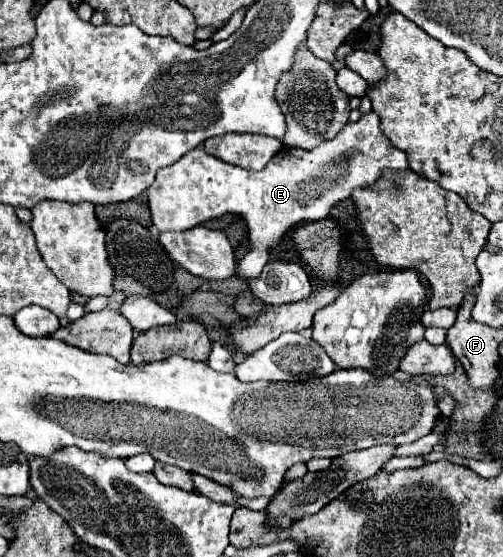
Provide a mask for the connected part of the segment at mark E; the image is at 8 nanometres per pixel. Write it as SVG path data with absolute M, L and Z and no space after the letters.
M371 111L357 123L347 123L335 139L321 143L313 151L281 147L261 171L227 165L205 153L203 147L191 149L173 165L157 171L147 197L157 231L191 229L225 213L241 215L249 229L251 249L237 271L253 279L267 265L271 251L283 241L287 231L325 219L333 205L351 197L355 187L373 185L385 167L407 169L407 157L381 133L379 117Z

